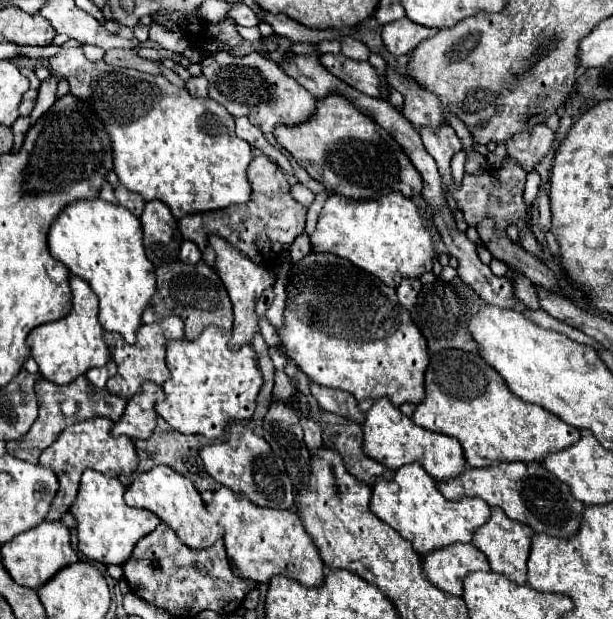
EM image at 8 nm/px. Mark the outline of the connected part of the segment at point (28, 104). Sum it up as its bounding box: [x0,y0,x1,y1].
[18,89,38,117]

